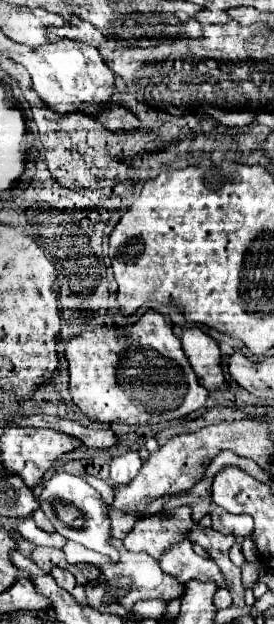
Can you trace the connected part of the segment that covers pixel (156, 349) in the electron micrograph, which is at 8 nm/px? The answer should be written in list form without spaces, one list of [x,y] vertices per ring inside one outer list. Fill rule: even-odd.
[[[153,310],[145,312],[135,326],[99,326],[93,332],[85,332],[65,346],[65,356],[69,362],[69,392],[73,402],[91,422],[121,422],[121,424],[157,424],[185,418],[187,414],[199,410],[209,390],[197,382],[197,376],[181,348],[179,338],[173,332],[173,324],[167,316]]]

